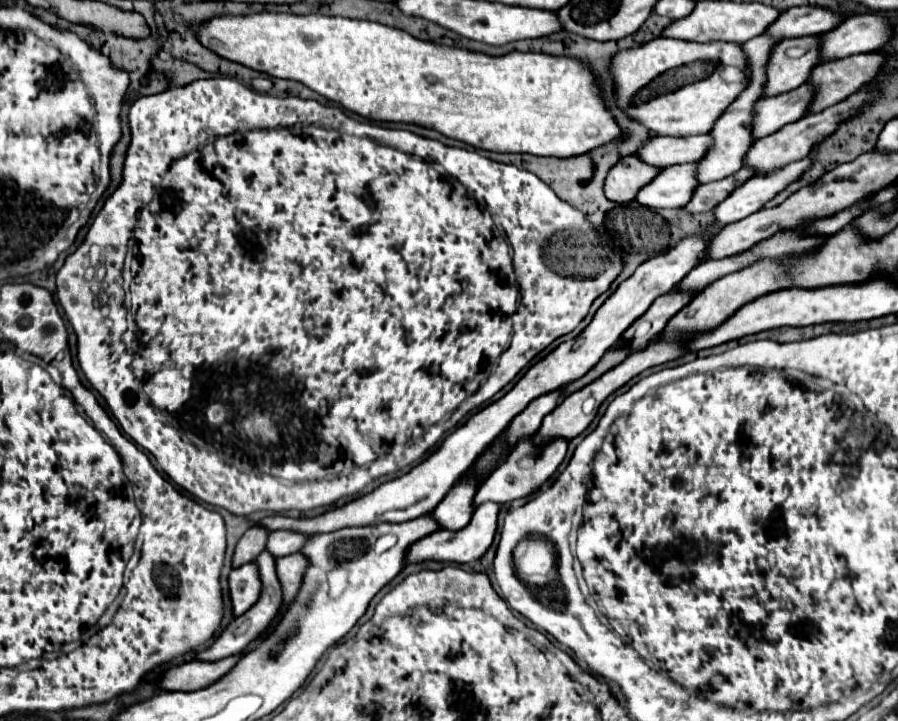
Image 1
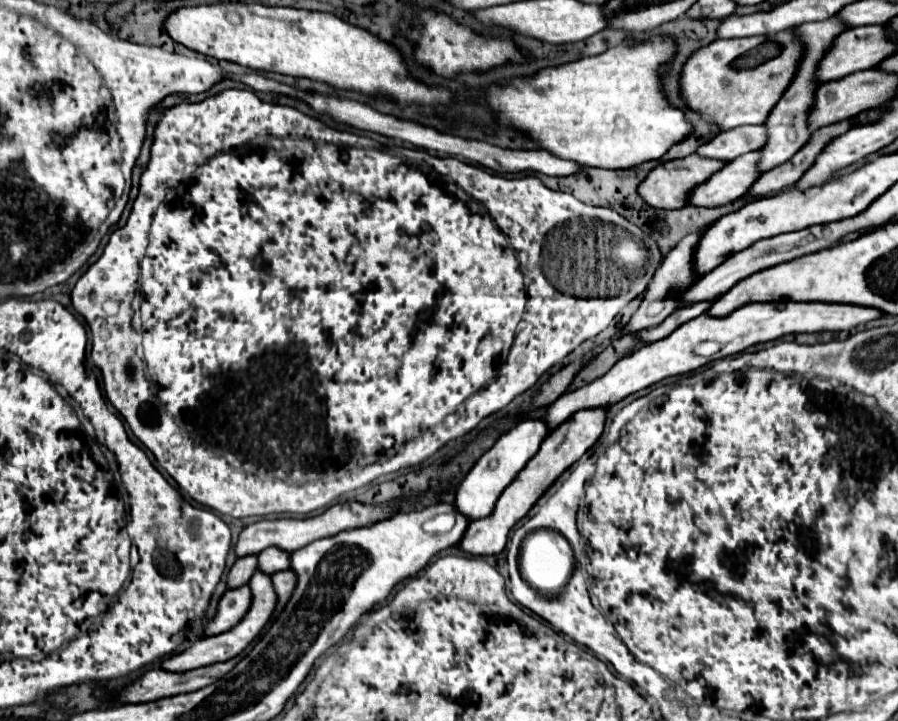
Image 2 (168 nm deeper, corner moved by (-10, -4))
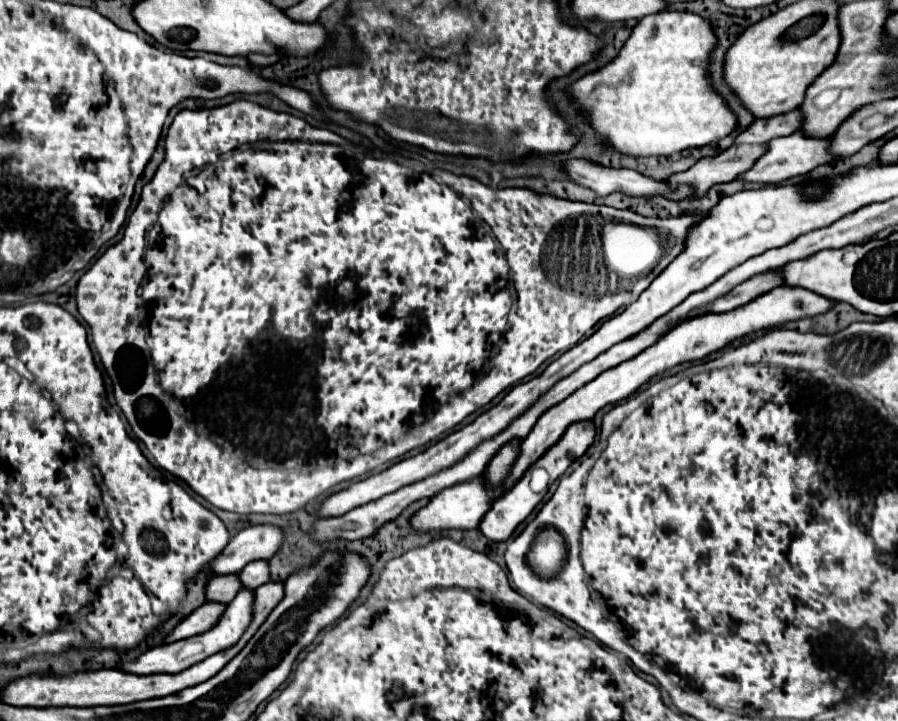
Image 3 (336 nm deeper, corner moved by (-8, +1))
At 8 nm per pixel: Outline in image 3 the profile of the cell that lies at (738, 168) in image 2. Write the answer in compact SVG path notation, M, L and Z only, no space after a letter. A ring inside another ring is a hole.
M796 132L788 138L772 140L772 142L768 142L768 146L770 146L770 150L760 158L760 164L756 164L756 168L752 168L752 172L746 172L744 176L740 176L742 180L758 182L758 184L780 184L784 180L804 176L804 174L812 172L816 166L822 166L822 164L828 164L834 160L828 138L814 140L814 138L808 138L804 132Z

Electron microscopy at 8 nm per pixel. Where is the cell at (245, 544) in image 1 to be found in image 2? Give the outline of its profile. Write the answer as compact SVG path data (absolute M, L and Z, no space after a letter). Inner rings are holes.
M246 555L242 559L236 559L234 567L230 569L230 575L228 575L228 587L242 587L250 581L252 573L256 571L256 563L258 561L258 555Z

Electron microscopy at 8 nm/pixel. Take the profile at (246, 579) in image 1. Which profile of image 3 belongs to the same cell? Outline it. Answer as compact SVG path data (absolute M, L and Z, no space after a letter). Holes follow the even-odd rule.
M206 602L202 604L200 608L196 608L190 616L186 616L166 638L164 642L176 642L176 640L182 640L182 638L190 638L192 634L200 634L200 632L206 632L208 626L212 626L220 614L224 612L224 606L226 604L218 604L218 602Z

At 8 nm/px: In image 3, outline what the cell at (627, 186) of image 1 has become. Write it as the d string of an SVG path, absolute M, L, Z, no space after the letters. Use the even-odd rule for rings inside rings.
M734 144L714 158L698 160L690 170L670 176L672 184L696 184L696 196L704 196L714 184L732 182L748 172L760 156L768 152L768 144Z

